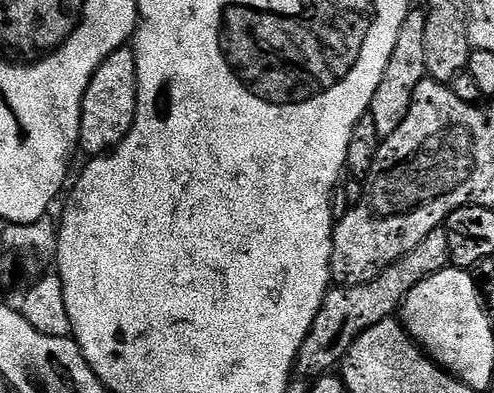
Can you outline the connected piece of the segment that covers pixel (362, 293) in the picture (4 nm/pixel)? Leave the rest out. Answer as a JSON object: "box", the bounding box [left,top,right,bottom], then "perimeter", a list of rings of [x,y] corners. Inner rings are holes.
{"box":[296,226,450,377],"perimeter":[[[440,226],[423,241],[419,241],[419,245],[411,249],[411,253],[407,253],[383,273],[379,273],[379,277],[354,287],[334,286],[325,295],[323,305],[313,322],[313,328],[307,333],[301,352],[297,354],[296,374],[313,375],[312,377],[330,374],[334,370],[333,366],[336,363],[338,366],[344,360],[351,345],[368,327],[379,325],[379,321],[384,319],[394,318],[400,312],[407,293],[411,293],[411,289],[419,285],[419,281],[439,273],[450,266],[450,263],[449,232],[444,226]]]}

